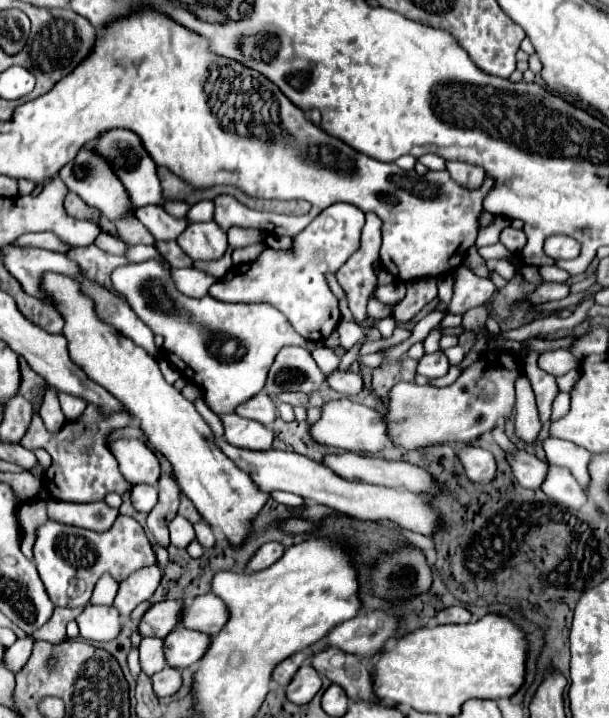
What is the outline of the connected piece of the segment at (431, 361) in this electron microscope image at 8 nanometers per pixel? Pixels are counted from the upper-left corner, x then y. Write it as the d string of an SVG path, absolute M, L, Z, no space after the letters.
M439 352L425 354L419 360L419 366L417 366L417 374L423 374L427 378L441 378L441 376L447 374L447 370L449 370L447 356L445 354L439 354Z

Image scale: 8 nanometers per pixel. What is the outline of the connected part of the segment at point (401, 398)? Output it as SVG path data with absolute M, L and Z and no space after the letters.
M493 348L481 352L451 386L435 388L419 386L415 382L399 382L389 394L389 414L385 416L391 444L415 450L443 442L475 442L483 432L491 432L501 420L513 416L515 382L523 374L521 362L513 352Z

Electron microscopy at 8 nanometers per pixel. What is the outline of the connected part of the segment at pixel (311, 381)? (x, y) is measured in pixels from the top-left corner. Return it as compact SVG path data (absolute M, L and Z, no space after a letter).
M285 346L279 350L265 384L265 392L275 396L279 392L311 394L321 388L325 374L319 370L313 356L299 346Z

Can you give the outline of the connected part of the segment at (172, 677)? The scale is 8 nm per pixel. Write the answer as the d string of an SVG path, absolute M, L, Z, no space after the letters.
M167 666L161 672L153 674L151 680L153 680L153 690L159 698L173 696L181 686L181 674L179 674L179 670L175 670L171 666Z

